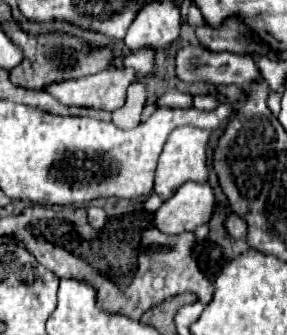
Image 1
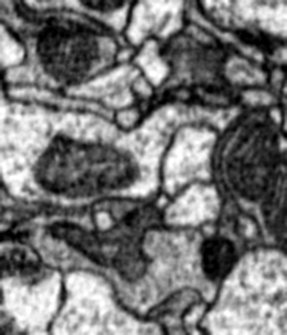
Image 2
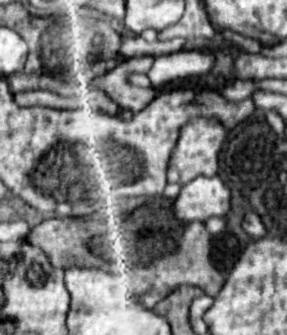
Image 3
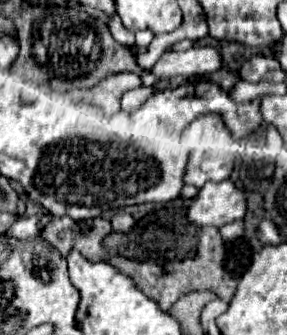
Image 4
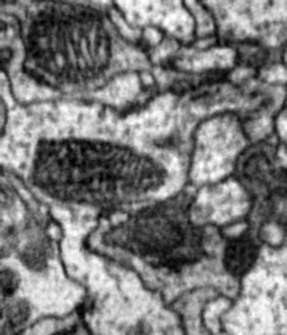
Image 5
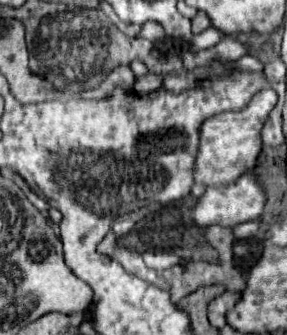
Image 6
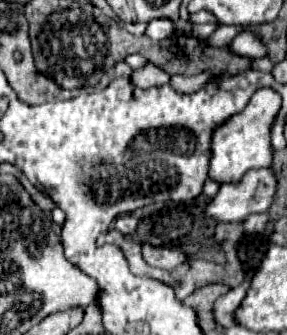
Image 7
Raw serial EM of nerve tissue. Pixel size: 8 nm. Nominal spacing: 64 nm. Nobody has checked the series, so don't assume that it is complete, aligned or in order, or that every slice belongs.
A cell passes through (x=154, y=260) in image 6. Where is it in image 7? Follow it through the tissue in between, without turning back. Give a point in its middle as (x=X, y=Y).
(x=161, y=258)

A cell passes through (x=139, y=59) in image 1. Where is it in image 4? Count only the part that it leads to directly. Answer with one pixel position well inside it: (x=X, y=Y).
(x=197, y=60)

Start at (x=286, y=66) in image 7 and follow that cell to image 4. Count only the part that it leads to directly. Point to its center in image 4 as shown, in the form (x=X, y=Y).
(x=254, y=69)

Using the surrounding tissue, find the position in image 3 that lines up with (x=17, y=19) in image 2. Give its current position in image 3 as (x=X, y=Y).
(x=18, y=23)

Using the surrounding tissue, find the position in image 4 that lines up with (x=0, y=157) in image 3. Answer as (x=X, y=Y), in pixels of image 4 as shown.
(x=3, y=155)

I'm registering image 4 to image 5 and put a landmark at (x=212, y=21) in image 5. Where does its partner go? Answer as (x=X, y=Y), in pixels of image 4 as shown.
(x=203, y=18)

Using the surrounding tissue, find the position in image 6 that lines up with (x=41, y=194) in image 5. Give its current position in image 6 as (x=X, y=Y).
(x=45, y=199)

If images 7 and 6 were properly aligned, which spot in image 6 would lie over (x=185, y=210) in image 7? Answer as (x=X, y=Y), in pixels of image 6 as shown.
(x=181, y=211)

